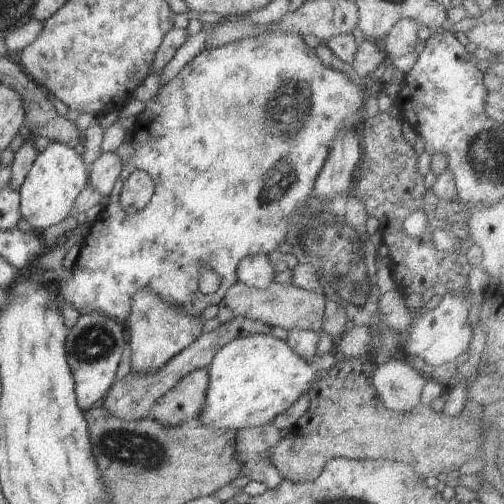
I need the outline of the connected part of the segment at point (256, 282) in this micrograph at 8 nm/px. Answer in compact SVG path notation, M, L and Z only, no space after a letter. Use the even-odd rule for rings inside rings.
M250 255L238 264L236 280L245 286L266 290L274 284L276 273L266 255Z

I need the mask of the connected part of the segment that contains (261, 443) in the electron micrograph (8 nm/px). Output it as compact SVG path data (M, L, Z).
M274 422L255 428L236 431L234 459L242 468L240 474L250 481L266 484L268 490L278 488L284 478L277 472L268 458L268 448L280 444L282 434L274 428Z

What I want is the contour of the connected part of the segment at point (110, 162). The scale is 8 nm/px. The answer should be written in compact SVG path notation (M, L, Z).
M115 152L102 153L92 166L88 167L89 185L100 194L100 201L110 196L122 172L122 162Z

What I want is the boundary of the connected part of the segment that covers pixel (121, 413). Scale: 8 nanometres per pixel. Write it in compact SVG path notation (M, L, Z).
M240 316L234 318L234 320L230 320L230 322L226 322L226 324L221 324L213 332L203 333L186 350L182 350L180 354L176 354L174 358L170 358L156 372L136 374L136 372L131 371L130 374L126 374L122 380L118 380L114 386L111 386L112 388L108 390L108 394L103 398L101 405L108 410L111 416L114 416L118 420L124 420L124 422L148 419L150 412L154 408L154 402L160 400L166 392L170 392L184 376L195 372L198 368L207 368L210 366L218 350L222 349L226 344L241 337L254 336L254 334L271 335L271 328L266 326L266 324L262 324L262 322L250 320L246 316Z

